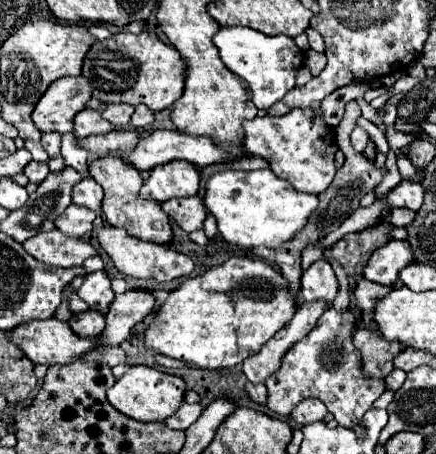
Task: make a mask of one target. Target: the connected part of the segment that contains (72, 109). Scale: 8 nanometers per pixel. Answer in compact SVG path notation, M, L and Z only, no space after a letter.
M79 77L57 79L49 85L47 93L39 99L33 111L33 121L41 133L69 133L73 131L73 117L85 109L85 103L91 99L93 87Z

